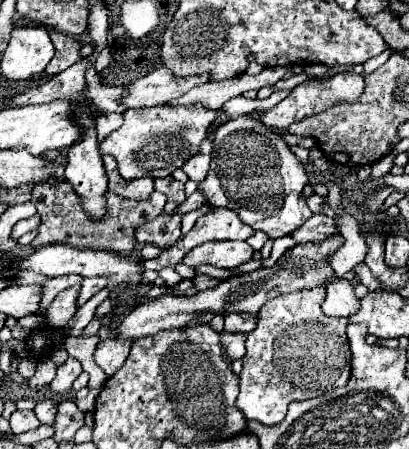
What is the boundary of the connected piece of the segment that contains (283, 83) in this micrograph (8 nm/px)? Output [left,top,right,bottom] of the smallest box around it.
[274,73,318,90]

